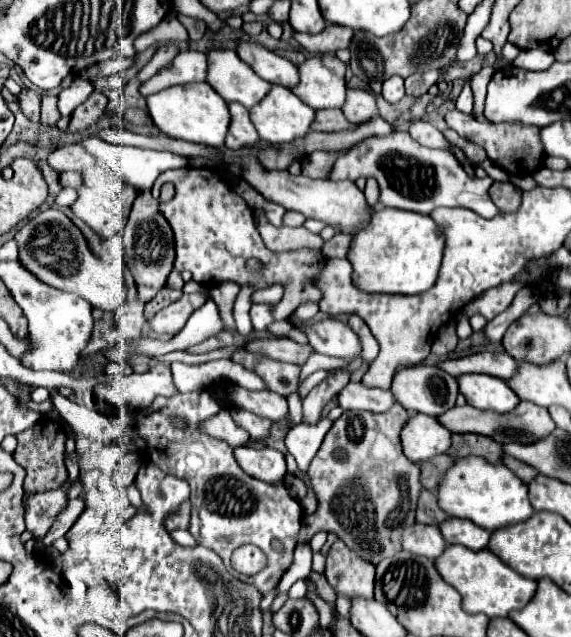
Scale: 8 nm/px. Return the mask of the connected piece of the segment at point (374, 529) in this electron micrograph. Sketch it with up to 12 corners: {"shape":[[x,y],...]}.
{"shape":[[344,411],[308,475],[318,509],[296,545],[332,531],[392,557],[412,525],[420,465],[408,411]]}

